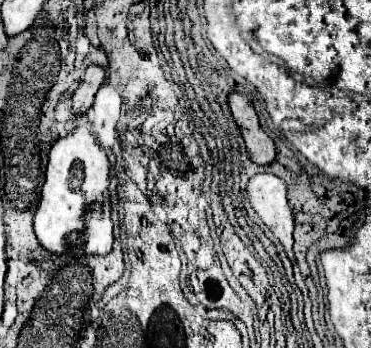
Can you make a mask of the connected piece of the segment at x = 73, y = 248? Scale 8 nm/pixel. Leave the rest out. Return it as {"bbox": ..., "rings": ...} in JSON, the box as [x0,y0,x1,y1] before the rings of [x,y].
{"bbox":[33,122,113,256],"rings":[[[81,122],[71,134],[59,138],[49,150],[49,164],[41,202],[33,216],[33,232],[39,244],[51,254],[97,256],[111,252],[113,222],[109,204],[109,160],[89,132],[89,122]]]}

